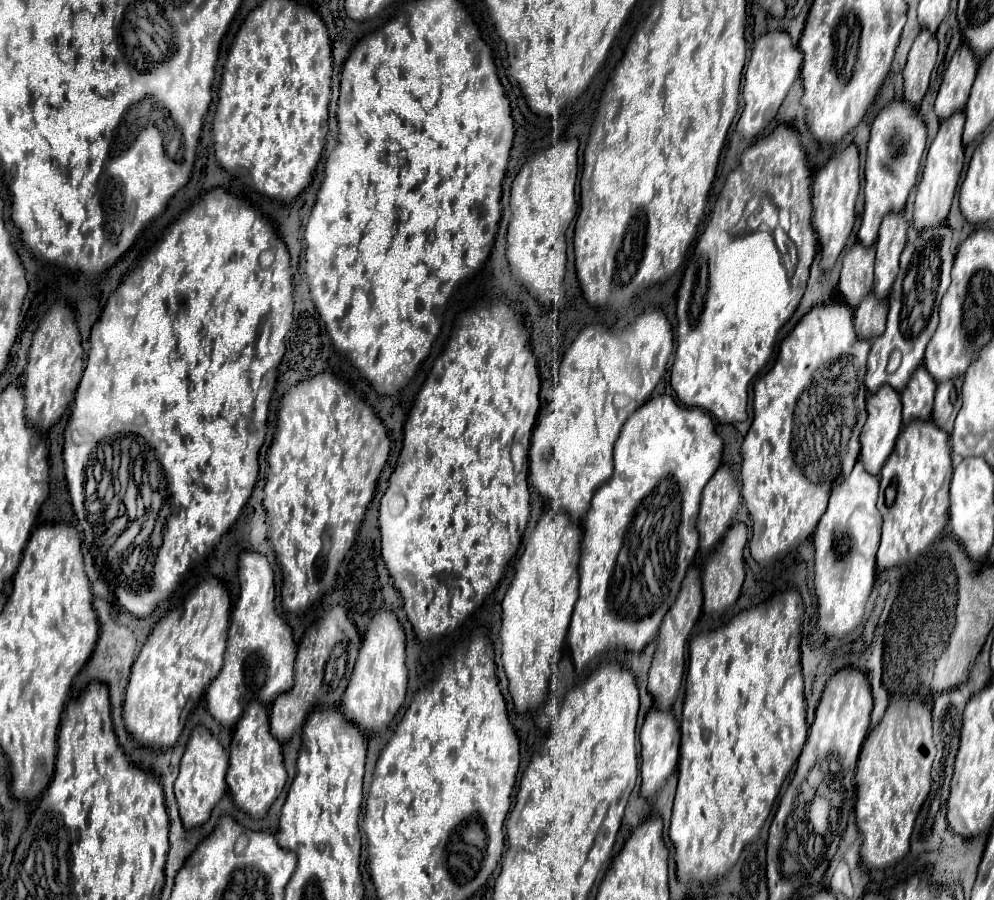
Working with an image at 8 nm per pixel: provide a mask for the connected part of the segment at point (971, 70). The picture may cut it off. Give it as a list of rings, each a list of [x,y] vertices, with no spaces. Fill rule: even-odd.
[[[962,43],[942,75],[942,85],[936,97],[936,115],[940,119],[946,119],[948,115],[964,109],[976,71],[978,61],[974,51],[968,47],[968,43]]]

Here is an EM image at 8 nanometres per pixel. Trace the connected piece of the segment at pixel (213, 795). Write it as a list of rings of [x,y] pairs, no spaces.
[[[204,725],[194,727],[180,761],[180,775],[174,783],[174,793],[184,827],[202,825],[210,817],[212,807],[220,801],[220,797],[226,791],[226,779],[224,779],[226,769],[228,769],[228,753],[218,741],[218,737],[212,735]]]

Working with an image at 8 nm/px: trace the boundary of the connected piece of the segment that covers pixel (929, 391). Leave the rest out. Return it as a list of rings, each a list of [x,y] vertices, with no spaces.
[[[920,365],[912,373],[906,389],[900,393],[904,405],[902,409],[904,423],[910,423],[912,419],[930,419],[934,405],[934,389],[936,381],[928,375],[924,365]]]

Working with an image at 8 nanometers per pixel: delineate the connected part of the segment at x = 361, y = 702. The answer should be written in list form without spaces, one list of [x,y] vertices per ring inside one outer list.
[[[386,607],[378,609],[362,637],[358,659],[342,695],[342,713],[362,731],[384,731],[406,699],[406,665],[404,665],[404,631],[394,613]]]

